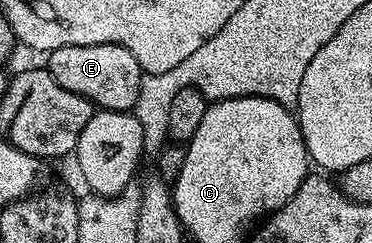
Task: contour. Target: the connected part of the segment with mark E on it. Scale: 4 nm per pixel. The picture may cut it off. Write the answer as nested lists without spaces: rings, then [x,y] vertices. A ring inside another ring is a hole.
[[[97,44],[96,46],[64,46],[49,53],[48,71],[64,90],[80,94],[91,104],[107,112],[130,112],[140,94],[143,70],[140,62],[124,46]]]

